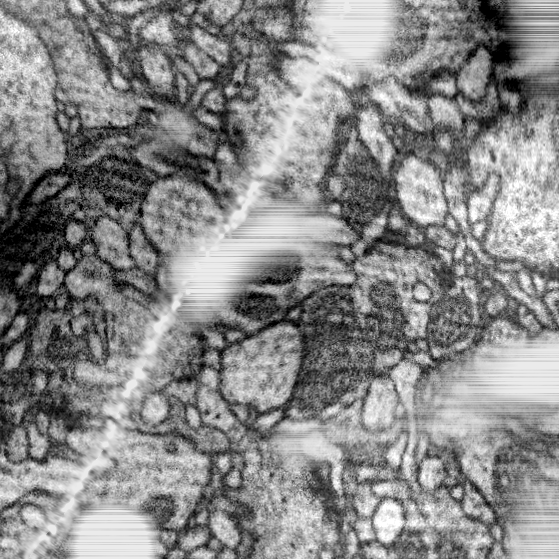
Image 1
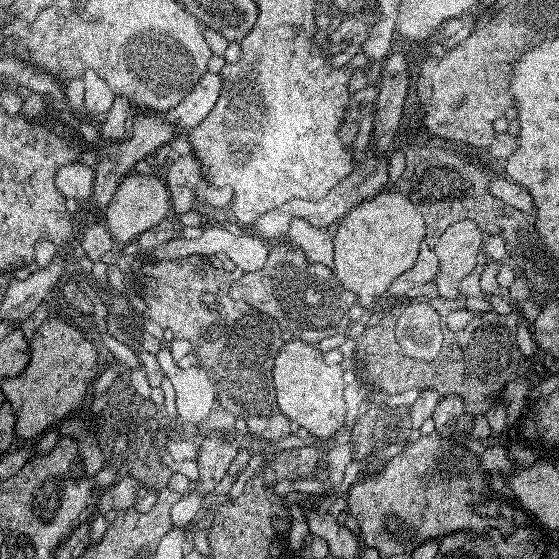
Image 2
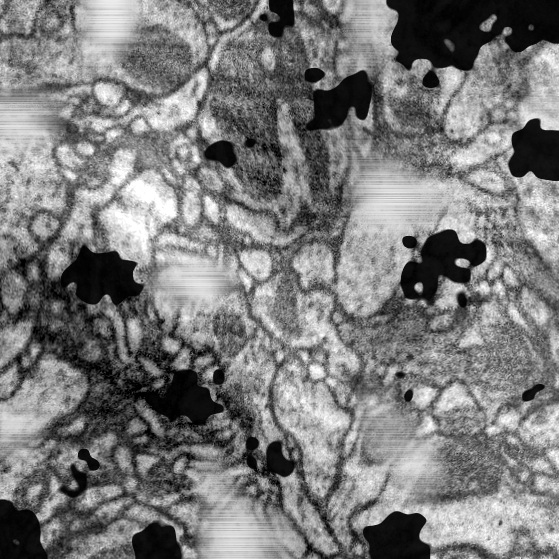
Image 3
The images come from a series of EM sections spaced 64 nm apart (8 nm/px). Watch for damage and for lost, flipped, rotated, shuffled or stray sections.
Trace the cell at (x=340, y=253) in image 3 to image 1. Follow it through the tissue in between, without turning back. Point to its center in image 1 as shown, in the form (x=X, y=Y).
(x=181, y=219)

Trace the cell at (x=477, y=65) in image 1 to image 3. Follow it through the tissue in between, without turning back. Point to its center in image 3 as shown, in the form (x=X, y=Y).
(x=108, y=94)

